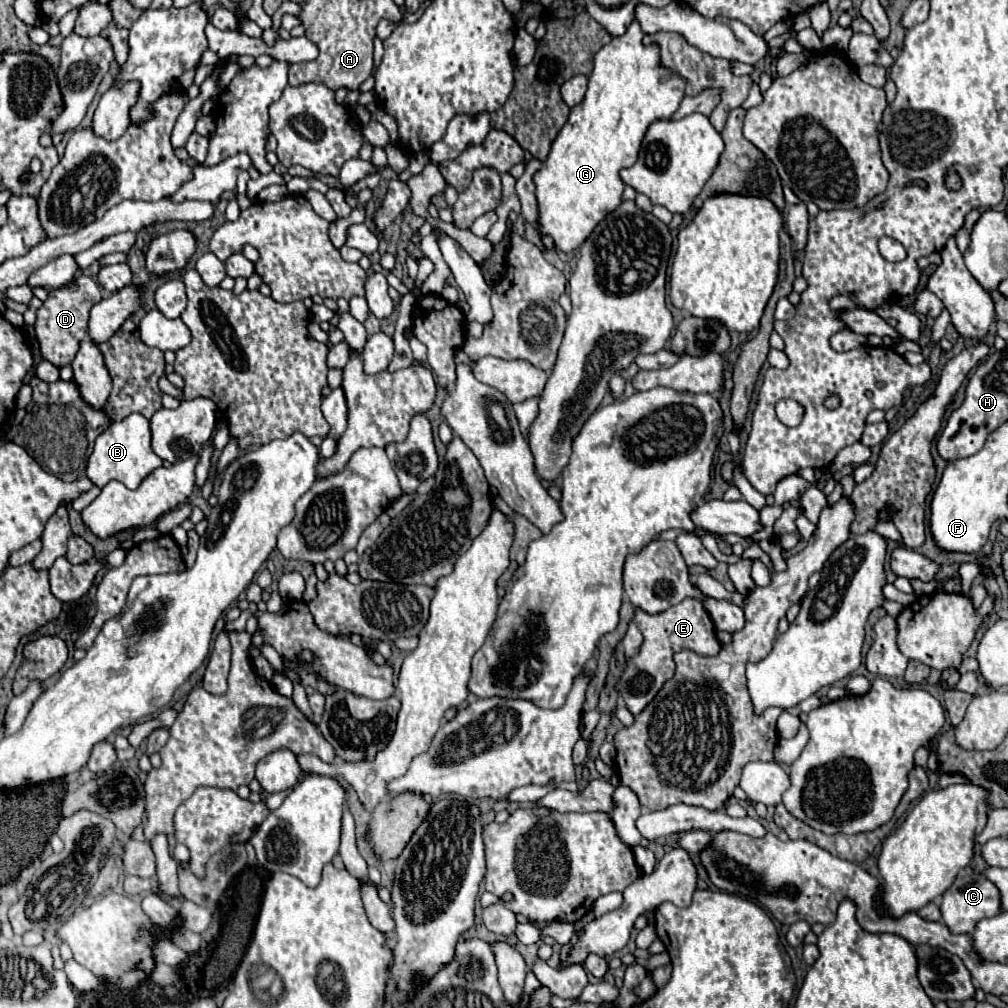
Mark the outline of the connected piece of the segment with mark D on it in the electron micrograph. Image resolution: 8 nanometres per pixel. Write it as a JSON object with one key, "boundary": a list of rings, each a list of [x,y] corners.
{"boundary":[[[79,275],[69,285],[49,291],[49,299],[43,303],[41,309],[37,309],[37,323],[35,323],[41,355],[47,361],[51,361],[57,367],[63,367],[73,361],[79,349],[79,341],[85,339],[89,333],[89,311],[99,301],[101,301],[101,287],[97,285],[95,279],[87,275]]]}

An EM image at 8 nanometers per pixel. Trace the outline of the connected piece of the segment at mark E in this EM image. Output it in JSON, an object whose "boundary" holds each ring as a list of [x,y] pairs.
{"boundary":[[[691,597],[683,599],[681,603],[669,607],[663,613],[657,613],[657,615],[637,609],[633,621],[637,623],[639,631],[643,633],[643,645],[641,645],[639,653],[625,667],[625,673],[617,683],[617,691],[625,699],[629,711],[633,715],[637,715],[637,713],[641,713],[641,709],[645,709],[645,705],[649,705],[649,701],[653,701],[653,697],[659,693],[659,689],[665,685],[665,681],[669,681],[669,677],[673,677],[673,673],[677,669],[677,665],[673,665],[675,653],[679,653],[681,649],[693,649],[693,653],[697,653],[697,655],[715,657],[721,651],[721,643],[715,635],[715,625],[713,625],[709,613],[705,613],[705,607]]]}

